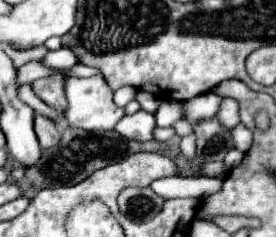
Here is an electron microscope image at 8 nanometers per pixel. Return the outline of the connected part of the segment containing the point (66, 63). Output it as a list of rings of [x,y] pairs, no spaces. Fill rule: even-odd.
[[[61,47],[57,51],[49,51],[47,57],[43,59],[43,63],[47,67],[53,67],[53,69],[71,69],[77,63],[77,57],[75,57],[75,53],[71,49]]]

